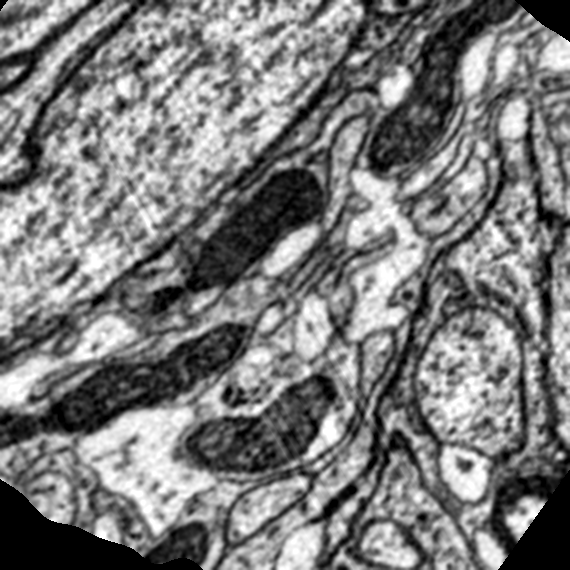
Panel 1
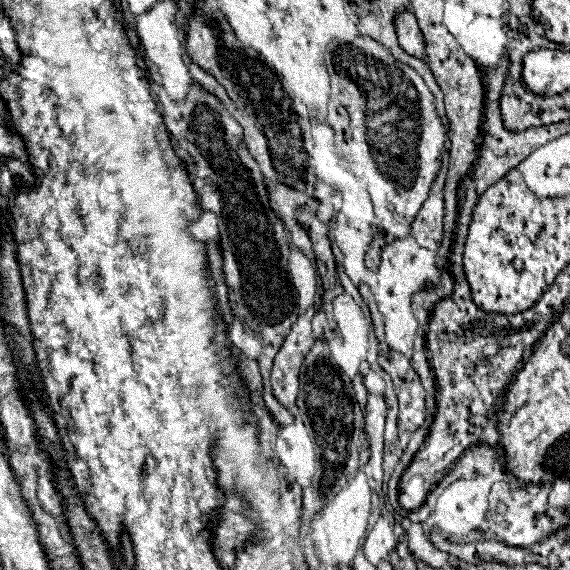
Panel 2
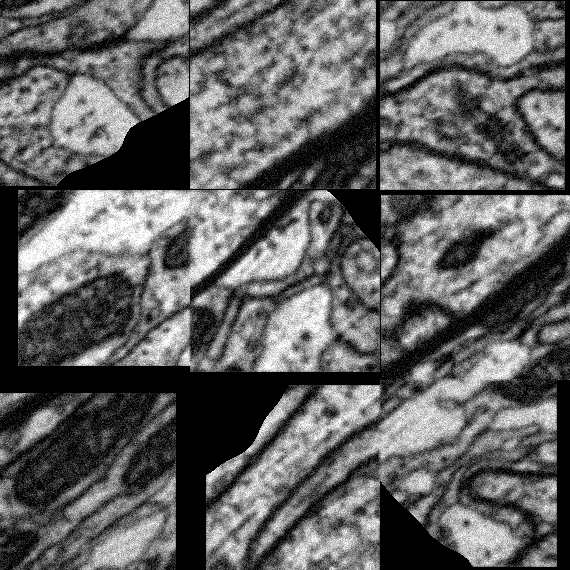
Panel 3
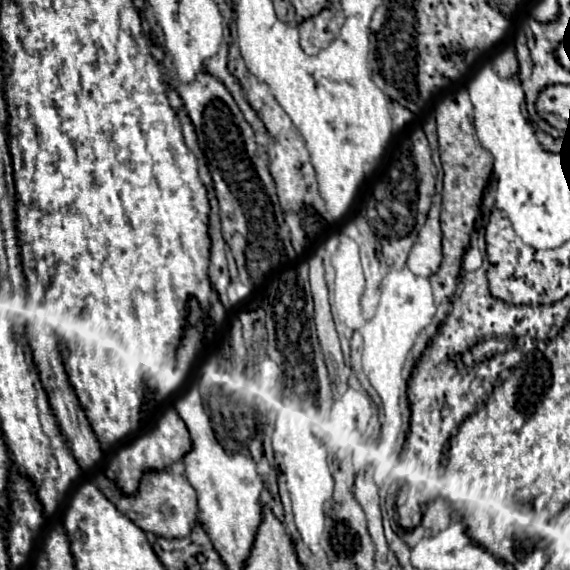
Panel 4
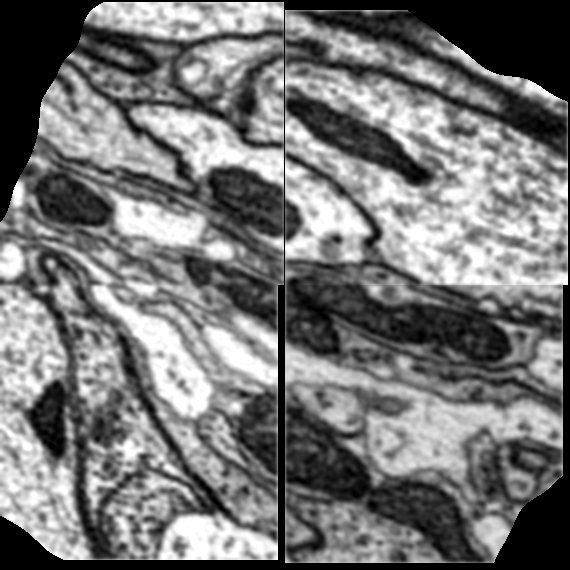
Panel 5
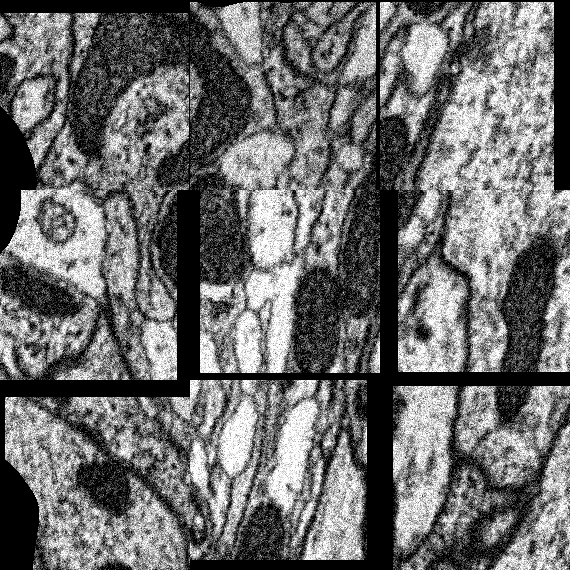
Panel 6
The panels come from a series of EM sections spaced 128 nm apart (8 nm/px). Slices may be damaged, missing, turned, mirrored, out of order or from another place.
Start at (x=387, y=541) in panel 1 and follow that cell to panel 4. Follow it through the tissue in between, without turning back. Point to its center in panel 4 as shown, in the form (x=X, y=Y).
(x=563, y=106)

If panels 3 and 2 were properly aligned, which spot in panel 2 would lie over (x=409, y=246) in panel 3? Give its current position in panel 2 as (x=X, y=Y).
(x=112, y=495)

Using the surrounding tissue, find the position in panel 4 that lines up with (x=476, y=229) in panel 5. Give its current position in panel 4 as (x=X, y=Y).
(x=118, y=194)

